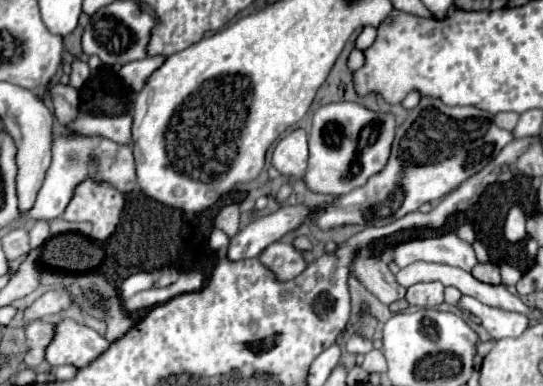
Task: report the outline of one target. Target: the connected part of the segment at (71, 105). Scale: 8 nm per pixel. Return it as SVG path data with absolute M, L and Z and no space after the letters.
M55 83L47 87L47 95L51 99L53 105L53 113L55 117L67 125L69 121L73 121L79 115L79 99L77 99L77 89L71 85L63 85L63 83Z

